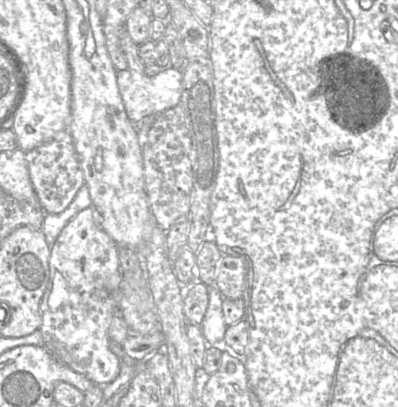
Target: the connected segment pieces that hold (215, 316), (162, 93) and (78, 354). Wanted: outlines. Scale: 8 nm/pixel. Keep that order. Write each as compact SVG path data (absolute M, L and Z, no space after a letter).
M210 287L208 307L200 325L208 346L224 342L224 335L228 326L223 316L223 299L216 287Z
M169 67L156 76L148 77L144 73L127 68L117 71L117 83L127 116L132 123L139 123L145 117L156 117L164 111L180 105L182 70Z
M94 206L80 211L61 231L51 246L49 258L49 282L40 302L42 325L40 331L43 347L59 362L85 376L93 384L104 386L116 379L122 359L109 348L109 324L117 311L116 291L121 283L118 246L113 239L94 222Z

